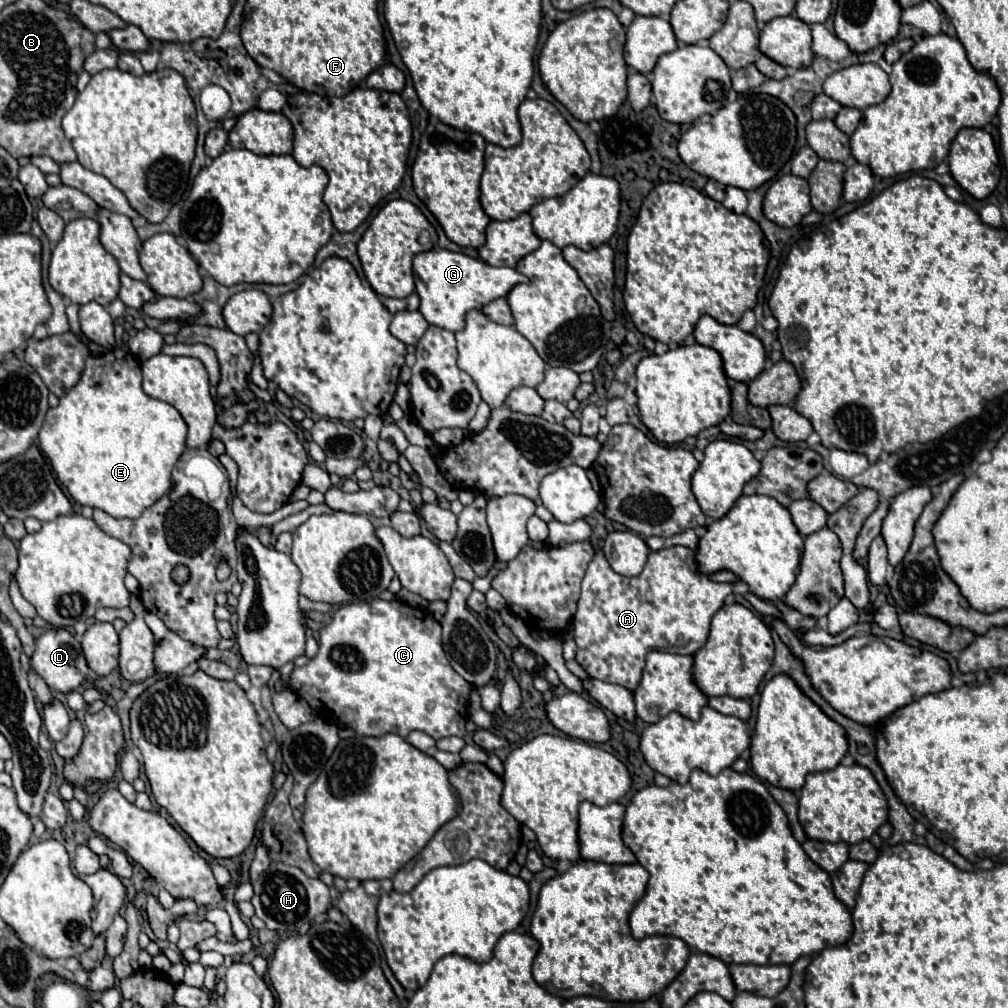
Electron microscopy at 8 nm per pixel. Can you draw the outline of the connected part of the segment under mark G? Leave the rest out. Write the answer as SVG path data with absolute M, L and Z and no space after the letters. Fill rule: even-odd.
M429 250L417 254L413 260L413 276L417 294L421 298L419 312L427 318L429 324L435 324L451 332L463 330L465 314L469 310L483 308L491 300L505 298L513 286L529 282L529 278L519 274L515 268L497 268L485 264L483 260L451 250Z

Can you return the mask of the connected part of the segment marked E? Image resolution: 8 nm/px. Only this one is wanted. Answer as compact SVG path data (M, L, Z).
M117 348L103 356L91 354L87 358L79 384L59 400L57 408L49 408L39 432L39 446L75 502L101 508L113 518L139 518L145 508L169 492L171 470L185 450L185 436L187 424L183 416L171 404L149 398L143 392L139 360L127 348Z

